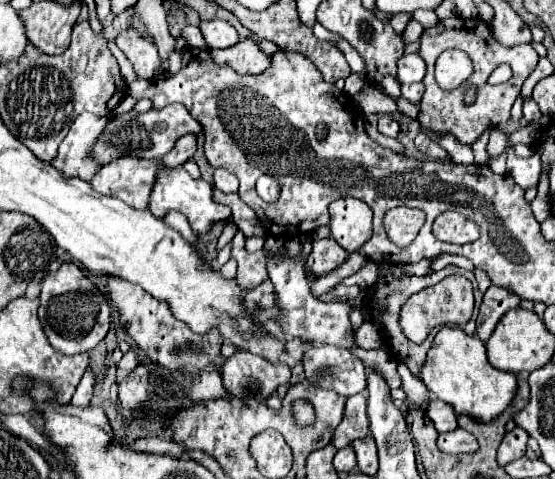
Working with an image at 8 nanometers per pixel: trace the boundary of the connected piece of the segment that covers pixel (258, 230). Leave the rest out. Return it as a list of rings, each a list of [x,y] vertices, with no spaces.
[[[215,189],[213,199],[221,205],[227,205],[233,211],[233,221],[245,237],[267,237],[267,229],[263,227],[263,221],[259,221],[257,213],[249,209],[239,199],[237,193],[221,193],[219,189]]]

